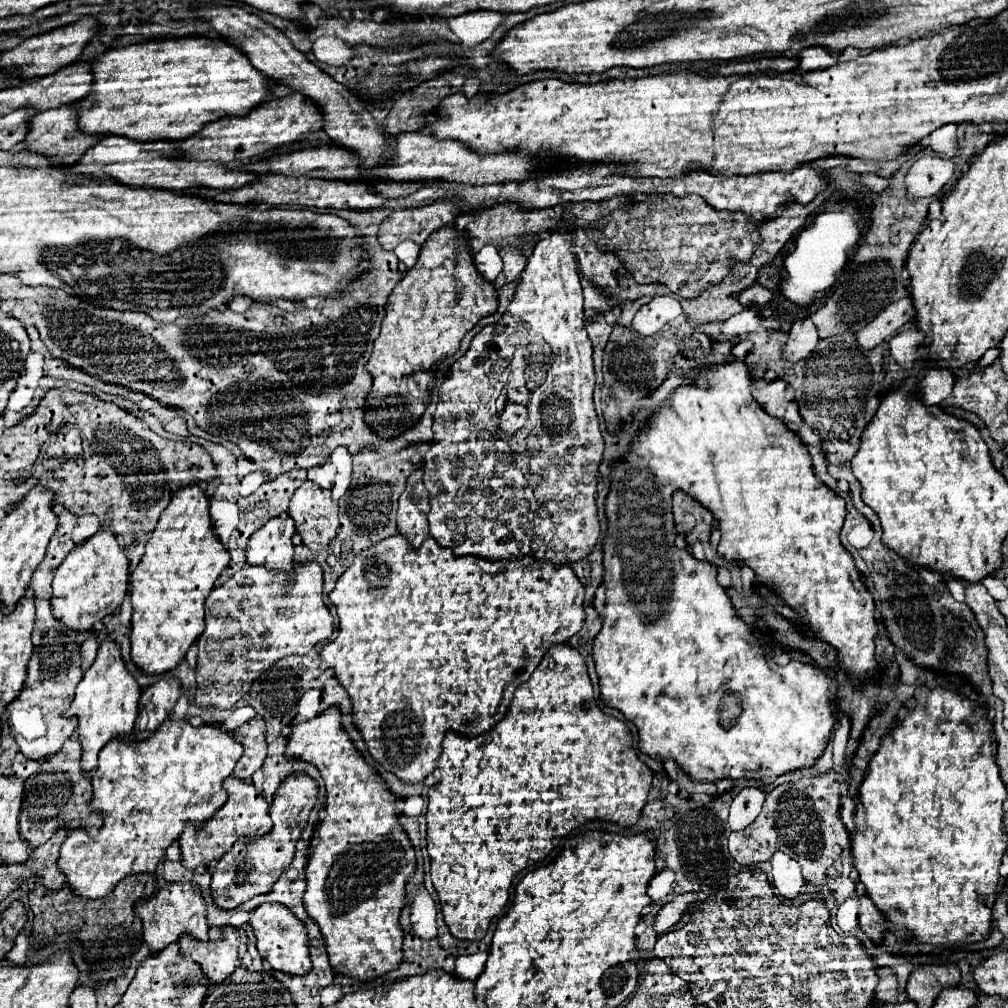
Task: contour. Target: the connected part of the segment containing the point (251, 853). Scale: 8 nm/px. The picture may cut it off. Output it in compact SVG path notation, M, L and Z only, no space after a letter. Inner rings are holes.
M305 774L289 776L285 784L277 790L277 796L271 804L271 818L273 818L273 830L265 836L255 836L255 838L241 838L231 852L227 852L215 866L213 870L213 880L211 880L211 896L215 906L221 910L233 910L241 906L243 902L251 900L253 896L267 894L271 892L273 884L277 878L283 874L285 868L289 868L293 856L295 856L295 846L297 840L301 838L303 828L307 826L309 812L313 810L317 802L317 782Z

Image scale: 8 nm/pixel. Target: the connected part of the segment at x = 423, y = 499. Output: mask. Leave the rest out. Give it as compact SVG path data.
M415 470L407 482L405 492L399 498L399 534L407 538L413 548L419 548L425 538L429 538L427 528L429 512L429 492L423 486L423 472Z

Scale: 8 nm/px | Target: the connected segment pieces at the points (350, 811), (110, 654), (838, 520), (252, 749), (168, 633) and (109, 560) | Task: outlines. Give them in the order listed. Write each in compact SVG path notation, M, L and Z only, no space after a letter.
M329 708L317 718L297 724L285 756L315 764L327 788L325 826L319 826L321 840L311 850L305 868L307 914L321 930L333 970L371 982L395 970L403 960L399 914L405 904L405 884L415 872L415 852L397 824L393 812L397 798L359 756L341 728L339 708Z
M111 638L103 640L93 666L85 672L83 680L79 682L75 700L67 710L67 716L75 716L79 720L77 738L83 748L81 756L83 772L91 772L97 768L97 756L105 744L109 744L113 738L127 738L133 732L139 696L141 688L137 686L135 678L127 672L119 646Z
M735 360L729 364L713 366L709 370L701 370L701 376L709 380L709 388L697 388L695 384L685 384L673 390L669 410L659 410L649 426L641 432L641 436L635 438L631 454L625 462L619 462L613 466L611 472L611 492L605 500L605 510L609 518L609 528L607 536L603 542L603 584L605 584L605 610L603 610L603 628L595 638L593 644L593 658L595 658L595 668L599 674L599 688L601 688L601 700L609 708L617 708L625 714L625 718L633 718L633 724L639 730L639 748L647 756L655 760L669 760L673 758L679 768L683 768L691 780L697 782L717 782L721 778L743 778L747 772L761 772L765 782L775 782L781 774L801 770L801 768L811 768L815 760L825 752L829 736L837 724L837 680L833 678L835 672L817 668L813 664L803 664L799 660L791 660L787 666L779 666L773 660L773 654L759 644L759 640L753 634L753 628L745 624L741 618L735 616L735 608L731 606L731 600L717 584L717 568L709 562L699 562L695 560L687 550L675 548L675 526L673 526L673 514L671 514L671 496L675 490L683 490L689 494L693 500L703 504L709 512L713 512L717 520L717 528L721 532L721 542L717 548L717 554L725 558L727 562L737 562L753 568L755 580L759 584L765 584L767 588L775 590L777 596L785 600L789 608L797 608L805 614L807 622L815 628L819 634L819 640L831 644L835 650L839 650L839 666L845 670L845 674L853 680L853 684L865 684L875 680L877 674L877 660L875 660L875 636L877 636L877 622L875 622L875 606L873 606L873 596L867 590L867 586L861 582L861 574L855 568L853 556L843 548L839 542L839 532L845 520L845 500L839 498L831 488L827 488L813 472L811 466L811 456L805 448L805 444L799 440L795 432L791 432L779 418L769 416L751 396L751 384L753 378L747 370L747 364L743 360Z
M261 716L251 718L243 726L233 732L233 738L243 744L243 756L239 758L233 776L239 780L249 780L255 770L259 770L267 756L267 742L265 742L265 720Z
M199 484L183 488L173 496L169 508L161 514L155 532L151 532L151 540L145 546L145 556L141 558L139 566L131 574L131 660L145 672L145 674L163 674L179 666L187 654L187 650L197 642L201 636L205 622L205 600L211 594L215 580L219 578L221 570L229 564L229 552L223 548L219 538L211 528L209 518L209 500Z
M101 528L95 536L85 540L81 546L73 548L69 556L61 562L53 578L53 616L61 620L67 628L75 632L87 632L101 626L103 618L117 612L123 604L129 586L129 560L117 538Z

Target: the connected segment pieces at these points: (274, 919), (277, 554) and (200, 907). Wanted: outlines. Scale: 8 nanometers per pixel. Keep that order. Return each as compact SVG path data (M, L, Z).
M261 904L251 914L249 924L255 932L259 956L263 960L267 960L273 970L281 970L291 976L303 976L311 970L311 960L309 960L309 952L307 952L307 944L309 944L307 930L293 916L293 912L289 912L289 908L285 908L283 904Z
M279 516L277 520L269 520L261 526L247 542L247 564L249 566L265 566L275 572L293 572L295 566L295 550L293 538L295 524L289 516Z
M193 882L165 884L157 896L137 904L135 914L143 922L143 940L147 942L151 954L157 954L163 948L167 948L169 944L177 942L179 936L183 936L183 934L189 934L197 940L209 940L209 936L207 936L209 926L205 920L205 902L203 902L201 890Z

